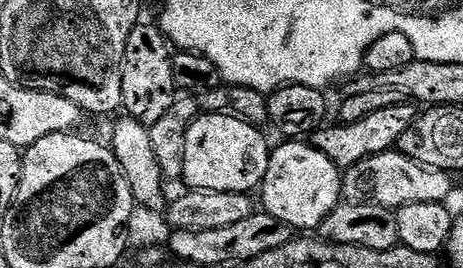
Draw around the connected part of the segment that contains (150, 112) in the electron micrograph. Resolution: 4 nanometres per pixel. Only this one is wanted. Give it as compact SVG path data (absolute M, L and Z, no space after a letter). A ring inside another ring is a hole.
M135 25L128 36L128 44L124 48L122 61L122 105L121 109L129 117L149 128L160 120L160 116L169 114L175 109L174 73L172 72L172 47L165 34L157 25Z

